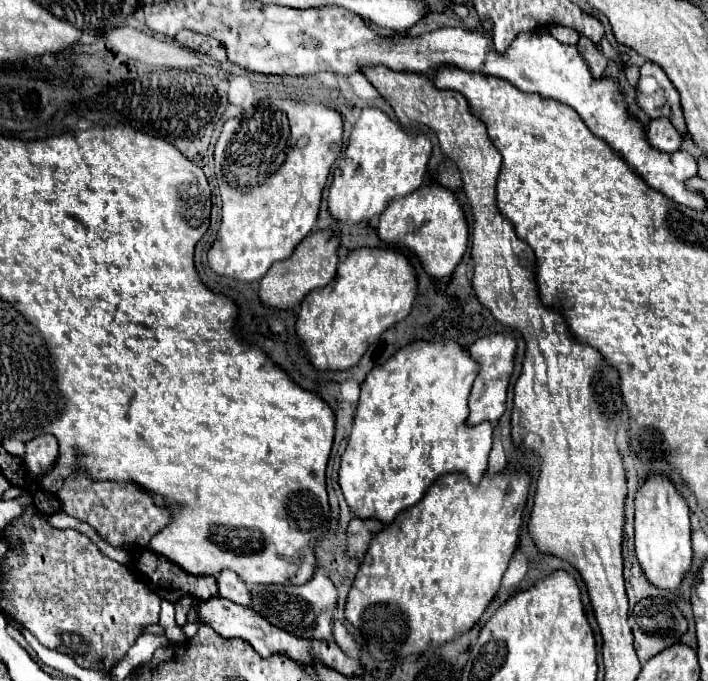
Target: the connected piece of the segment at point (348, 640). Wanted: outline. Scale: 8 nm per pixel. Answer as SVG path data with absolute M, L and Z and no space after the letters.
M334 618L334 642L336 642L342 650L350 650L354 656L358 656L358 654L360 654L360 648L356 646L354 638L348 634L346 626L344 626L344 624L340 624L336 618Z

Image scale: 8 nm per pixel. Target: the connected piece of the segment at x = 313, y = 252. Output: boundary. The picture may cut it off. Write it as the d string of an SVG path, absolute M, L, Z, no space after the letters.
M330 230L314 232L308 238L304 238L288 260L274 262L272 268L268 270L268 274L260 280L258 298L260 298L262 306L272 308L272 310L292 310L312 290L320 290L328 282L332 282L332 278L336 274L336 264L338 264L336 250L338 250L338 236L332 234Z

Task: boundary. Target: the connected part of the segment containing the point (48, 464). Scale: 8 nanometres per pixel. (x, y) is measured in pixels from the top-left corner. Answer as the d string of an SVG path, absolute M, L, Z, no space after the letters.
M42 434L30 442L26 442L24 462L34 476L44 476L52 468L58 458L58 442L50 434Z

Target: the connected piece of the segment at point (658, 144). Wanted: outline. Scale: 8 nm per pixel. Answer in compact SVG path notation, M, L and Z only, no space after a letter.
M654 120L648 124L646 138L652 148L660 152L676 152L680 148L680 134L666 120Z

